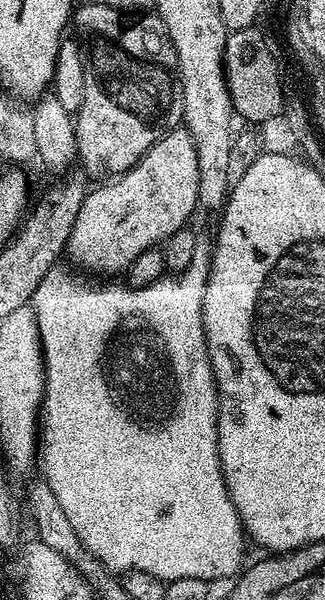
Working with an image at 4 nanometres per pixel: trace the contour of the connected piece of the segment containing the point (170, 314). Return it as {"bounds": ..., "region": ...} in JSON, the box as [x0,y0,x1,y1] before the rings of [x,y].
{"bounds":[30,253,246,581],"region":[[[198,253],[186,270],[175,277],[162,277],[145,287],[91,287],[88,283],[71,279],[61,269],[53,269],[32,295],[30,306],[38,321],[40,342],[44,349],[44,401],[42,422],[38,427],[38,459],[42,467],[44,463],[42,479],[54,489],[54,497],[58,497],[58,505],[62,505],[66,517],[70,517],[70,525],[74,525],[76,536],[84,550],[109,569],[121,567],[121,572],[124,573],[145,571],[161,581],[182,577],[215,581],[223,575],[235,576],[241,570],[240,562],[244,559],[246,536],[220,464],[216,424],[216,416],[220,413],[220,399],[216,395],[216,375],[212,372],[211,361],[208,360],[210,344],[204,331],[204,294],[208,284],[209,266],[209,256]]]}

